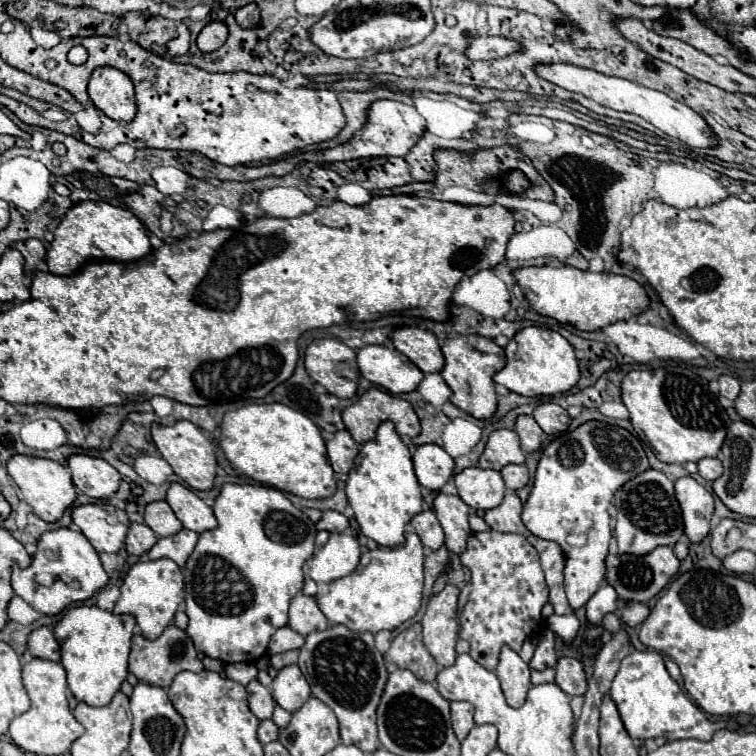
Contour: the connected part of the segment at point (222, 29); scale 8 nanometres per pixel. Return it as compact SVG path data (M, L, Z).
M215 18L199 32L196 44L202 52L213 52L225 44L227 34L229 34L227 24L223 20Z

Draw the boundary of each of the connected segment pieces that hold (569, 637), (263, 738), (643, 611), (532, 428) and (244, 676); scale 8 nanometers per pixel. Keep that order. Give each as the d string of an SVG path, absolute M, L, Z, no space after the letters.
M551 614L547 618L547 626L549 630L553 630L557 636L561 636L565 642L573 642L577 630L579 630L579 620L575 614L567 614L567 616L559 616L559 614Z
M261 720L259 730L257 730L257 738L261 744L269 744L269 742L277 740L277 726L273 724L273 720Z
M629 602L621 610L621 624L623 626L637 626L637 624L641 624L647 618L647 614L649 614L649 608L645 604Z
M519 416L515 422L515 432L521 438L521 448L525 452L535 452L543 444L543 430L533 420L533 416Z
M227 664L225 674L229 680L235 680L247 686L251 680L257 678L257 666L255 664Z

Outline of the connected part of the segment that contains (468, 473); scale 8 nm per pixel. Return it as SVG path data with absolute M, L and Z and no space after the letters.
M477 466L455 474L457 496L475 510L489 510L501 504L505 482L497 470L483 470Z

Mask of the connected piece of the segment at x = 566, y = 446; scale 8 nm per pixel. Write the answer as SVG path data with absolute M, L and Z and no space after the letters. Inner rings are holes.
M585 422L581 424L577 430L573 430L567 438L555 438L541 454L541 460L537 464L537 472L535 472L535 482L531 488L531 494L523 506L521 512L521 520L525 524L525 528L535 534L537 538L543 540L553 540L561 546L561 550L565 552L565 570L563 570L563 584L565 584L565 594L569 600L569 606L573 610L579 610L581 606L587 604L587 600L597 592L597 588L601 586L603 578L605 578L605 556L607 556L607 548L609 548L609 538L611 538L611 526L609 526L609 514L607 514L607 506L613 498L613 494L633 476L645 472L649 468L645 450L641 446L641 442L627 432L625 428L619 426L611 426L605 422ZM573 536L585 536L585 544L583 546L575 546L573 544Z

